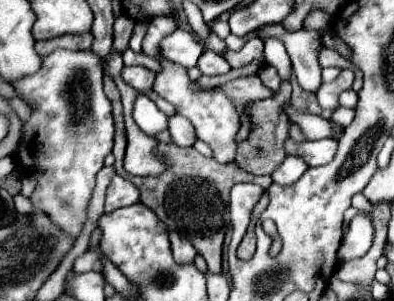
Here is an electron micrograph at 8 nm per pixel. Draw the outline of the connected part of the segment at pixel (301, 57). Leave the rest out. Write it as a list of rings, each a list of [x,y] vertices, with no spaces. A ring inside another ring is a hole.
[[[268,25],[264,29],[258,29],[258,35],[266,37],[280,37],[286,45],[286,51],[292,59],[292,65],[296,65],[296,79],[302,91],[306,93],[316,93],[316,89],[322,85],[320,79],[320,65],[316,53],[322,47],[322,35],[316,31],[296,31],[288,33],[284,27],[278,25]]]

